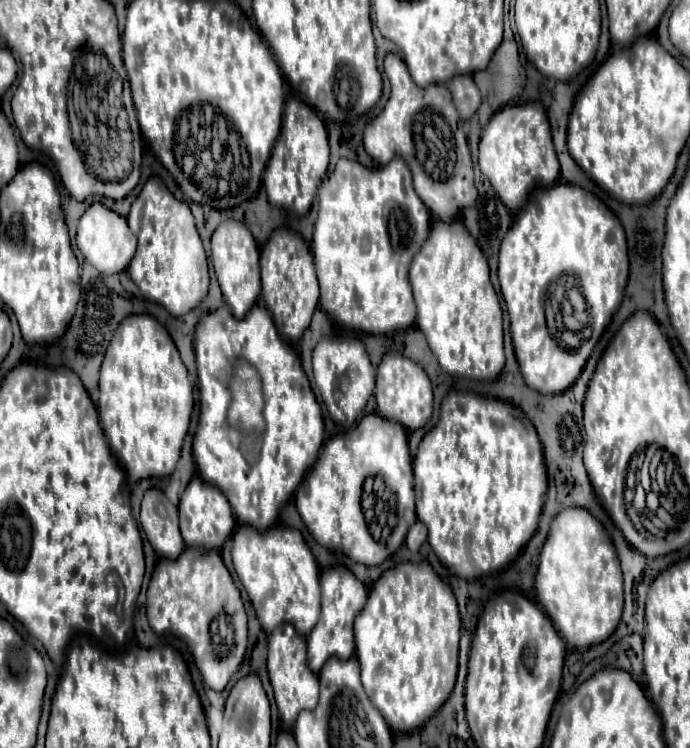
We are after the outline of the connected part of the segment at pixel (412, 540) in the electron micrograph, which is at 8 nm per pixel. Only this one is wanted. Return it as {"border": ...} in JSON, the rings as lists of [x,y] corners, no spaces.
{"border":[[[416,520],[412,524],[412,530],[408,530],[408,536],[406,536],[406,546],[412,550],[412,552],[418,552],[418,548],[426,542],[426,536],[428,536],[428,528]]]}

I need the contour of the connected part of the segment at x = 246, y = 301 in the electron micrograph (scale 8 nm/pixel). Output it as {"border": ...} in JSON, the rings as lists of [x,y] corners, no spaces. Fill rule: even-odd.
{"border":[[[224,220],[212,234],[212,264],[216,270],[218,284],[222,288],[226,304],[232,308],[236,318],[244,318],[246,312],[260,298],[260,248],[248,226],[240,220]]]}

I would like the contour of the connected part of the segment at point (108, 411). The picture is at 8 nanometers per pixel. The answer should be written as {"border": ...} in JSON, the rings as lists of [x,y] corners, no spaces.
{"border":[[[130,314],[116,328],[100,370],[98,412],[104,436],[132,478],[170,476],[190,426],[192,382],[168,330],[148,314]]]}

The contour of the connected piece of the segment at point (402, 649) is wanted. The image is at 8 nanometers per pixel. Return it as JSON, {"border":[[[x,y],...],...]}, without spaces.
{"border":[[[428,560],[402,562],[386,570],[370,588],[368,602],[354,622],[356,658],[362,668],[362,684],[392,730],[408,732],[420,728],[450,696],[458,672],[460,612],[452,588],[434,572]]]}

